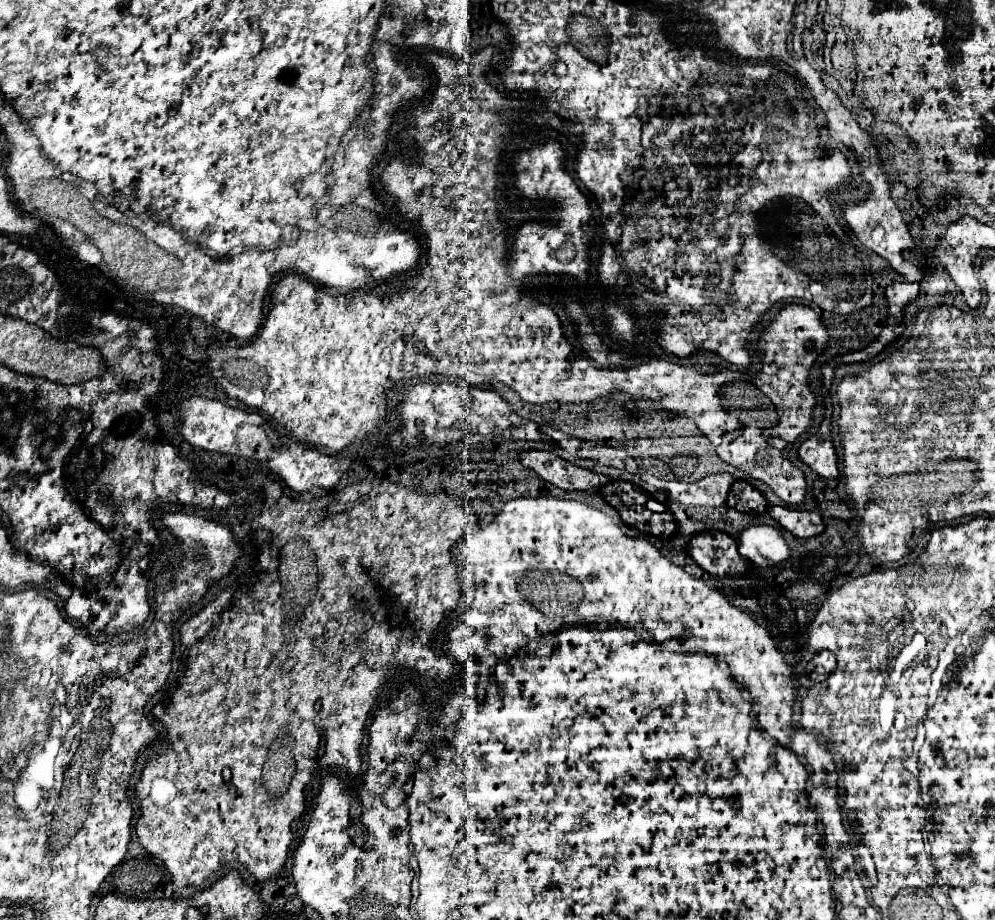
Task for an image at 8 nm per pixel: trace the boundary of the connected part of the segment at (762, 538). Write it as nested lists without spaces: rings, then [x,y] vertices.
[[[748,526],[738,534],[738,550],[758,566],[778,566],[790,560],[790,548],[780,530],[772,526]]]

